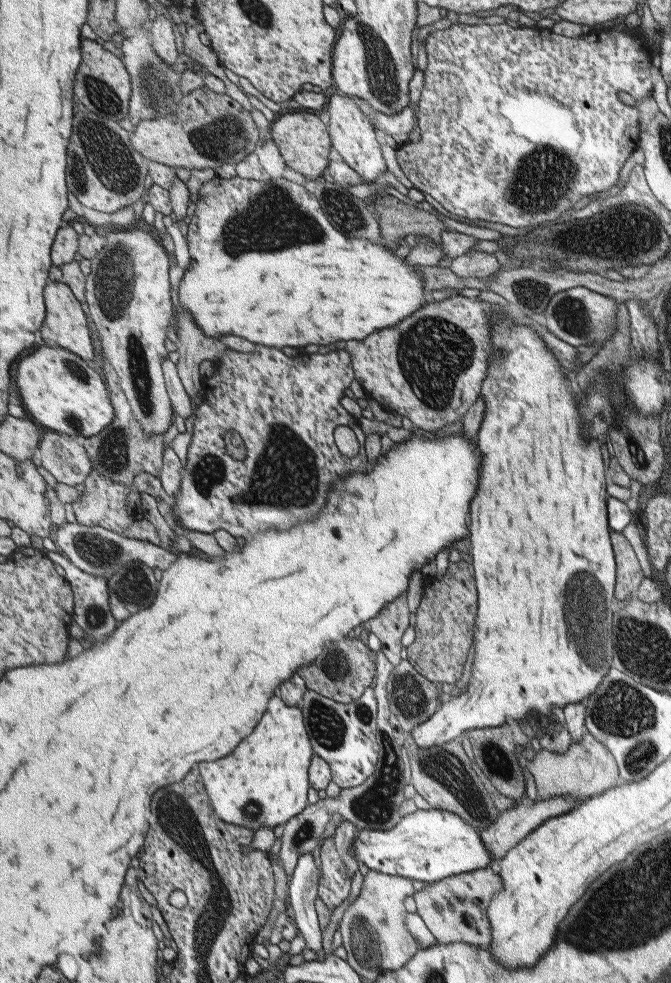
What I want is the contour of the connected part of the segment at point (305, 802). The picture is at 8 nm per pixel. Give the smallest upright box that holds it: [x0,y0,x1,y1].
[202,696,317,830]

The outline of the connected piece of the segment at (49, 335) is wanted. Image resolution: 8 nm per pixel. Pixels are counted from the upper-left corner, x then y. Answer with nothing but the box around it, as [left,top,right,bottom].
[41,281,96,360]

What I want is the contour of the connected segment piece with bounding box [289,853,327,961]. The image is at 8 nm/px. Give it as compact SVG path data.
M304 853L299 868L289 875L290 898L296 912L296 920L306 938L307 948L319 954L319 960L326 960L324 951L324 930L320 926L320 914L316 900L321 898L320 887L323 871L312 853Z

